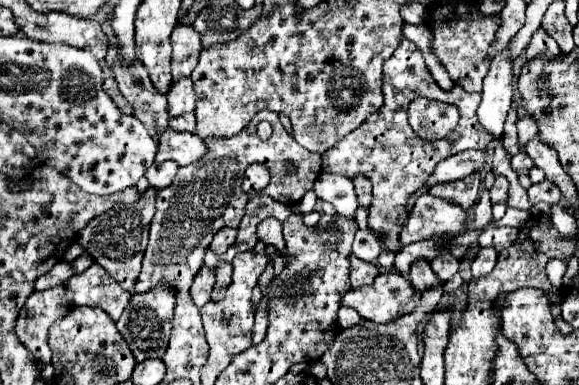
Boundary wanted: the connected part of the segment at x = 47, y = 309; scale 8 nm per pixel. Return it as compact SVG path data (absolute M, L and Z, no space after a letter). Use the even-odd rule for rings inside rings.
M49 288L43 292L33 292L17 318L17 338L37 360L39 368L51 362L51 350L47 346L47 330L55 320L61 320L71 310L65 288Z

